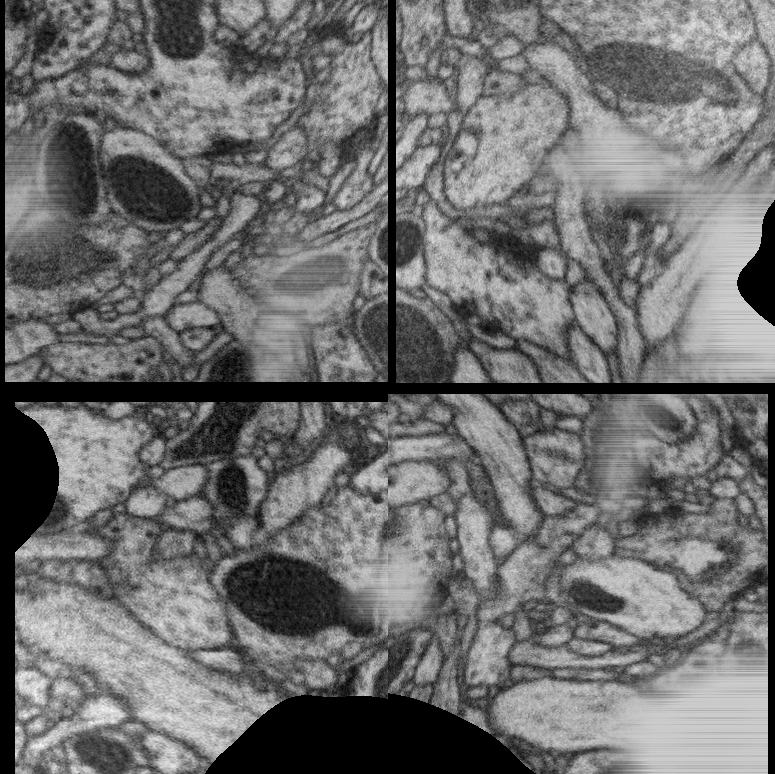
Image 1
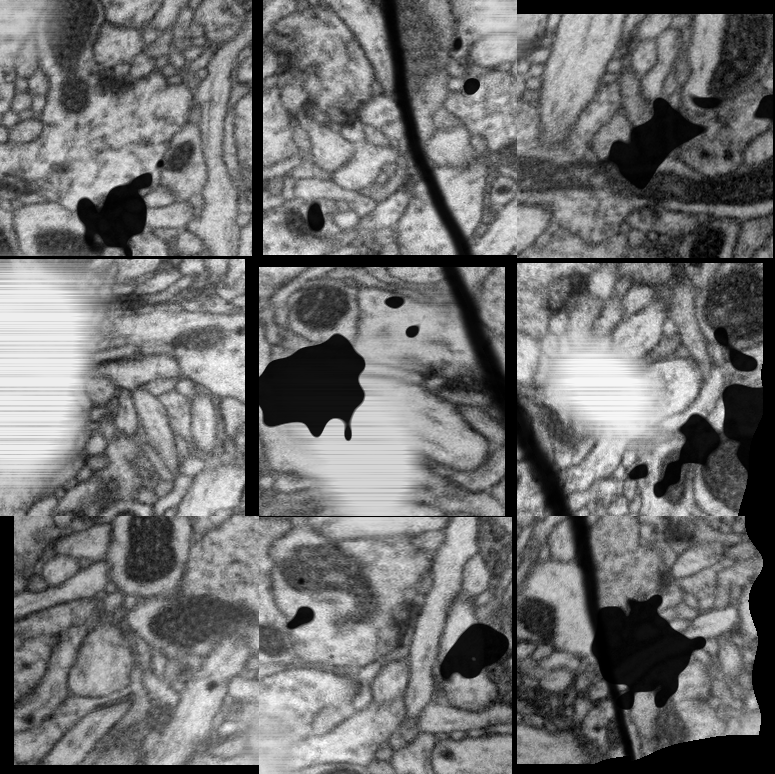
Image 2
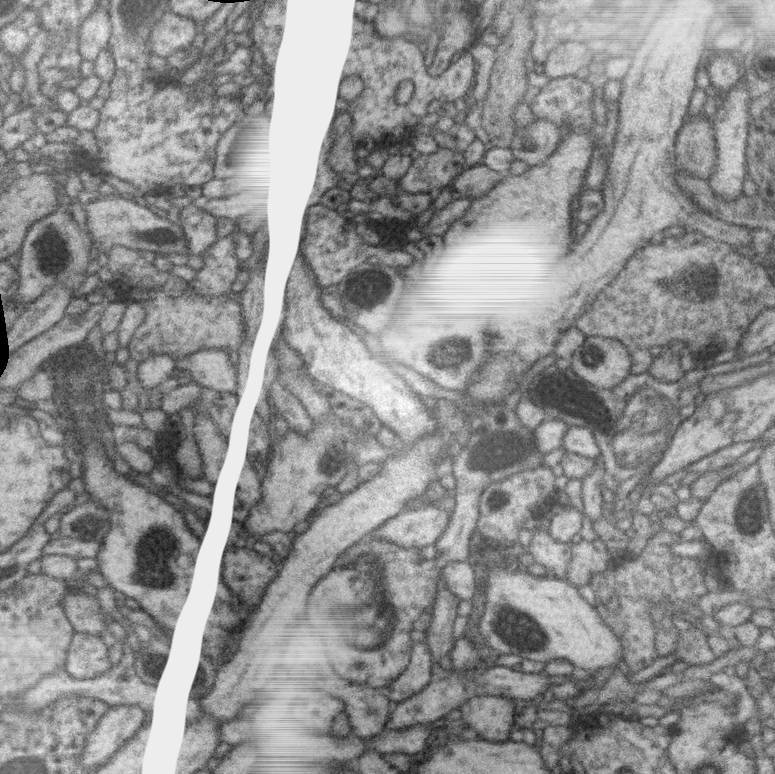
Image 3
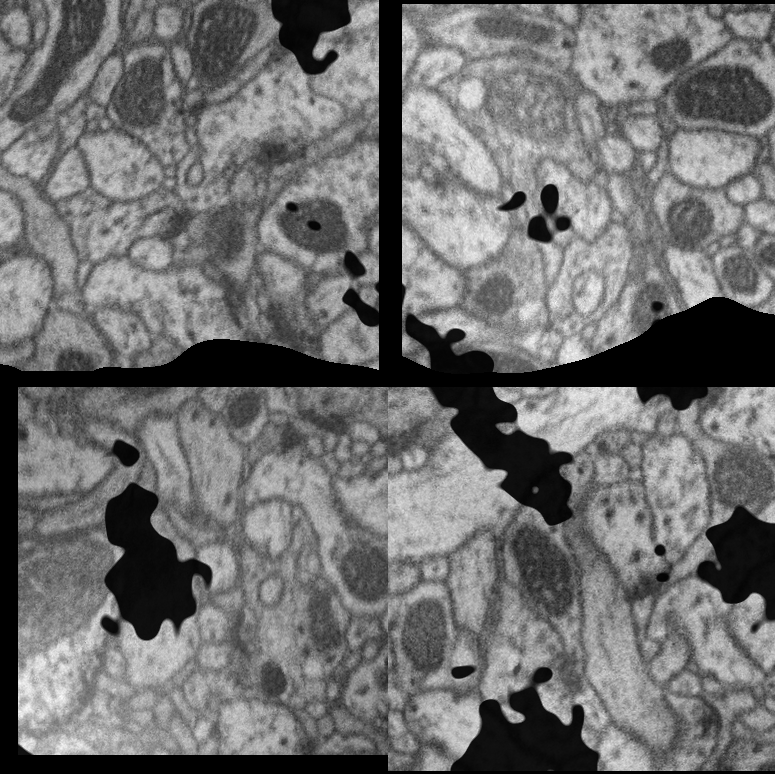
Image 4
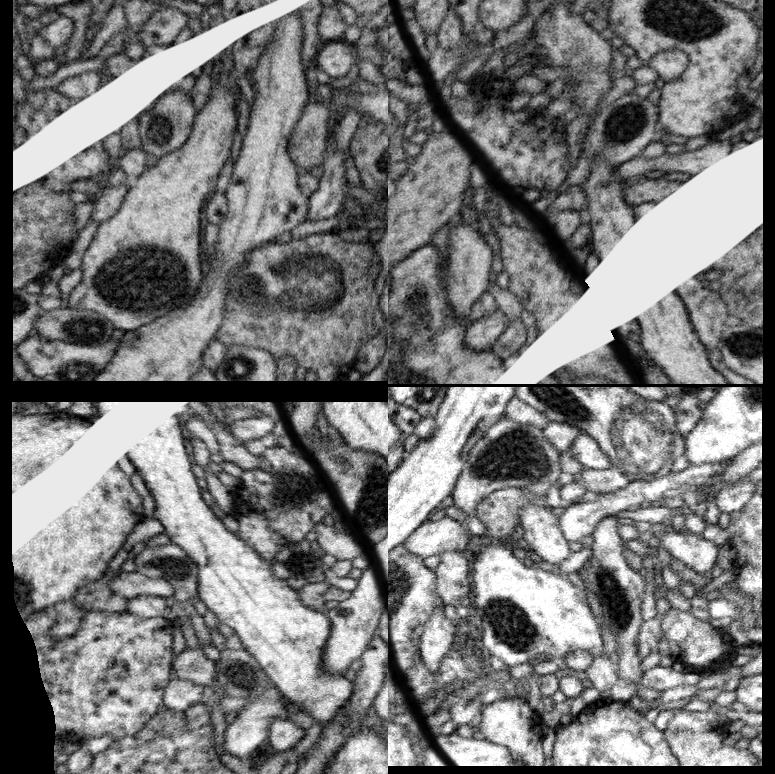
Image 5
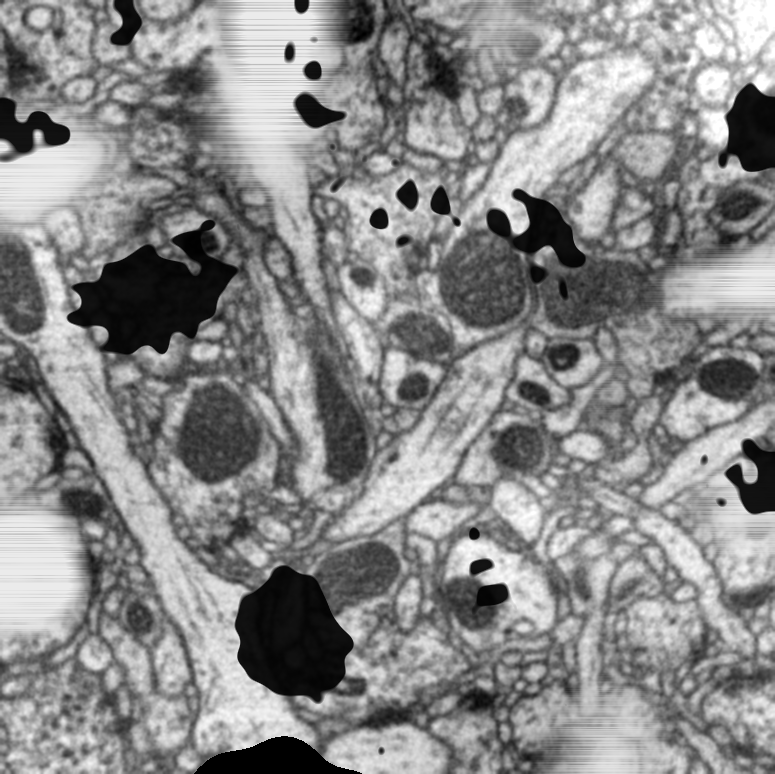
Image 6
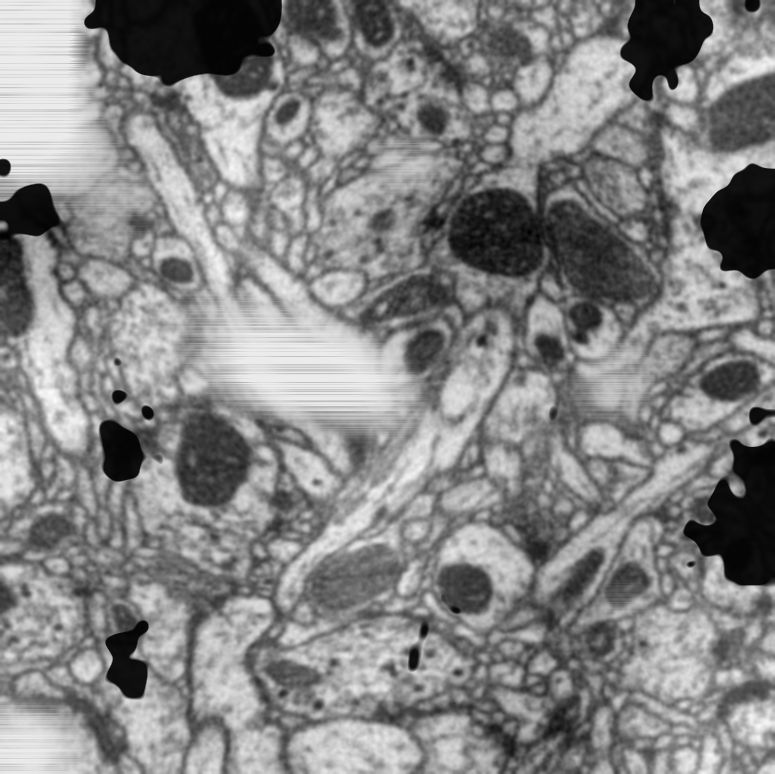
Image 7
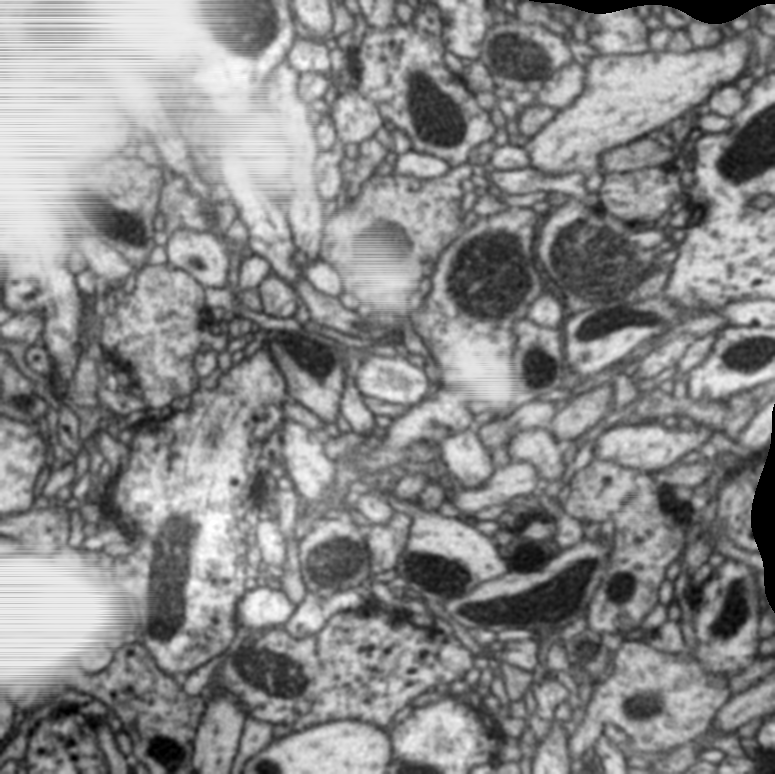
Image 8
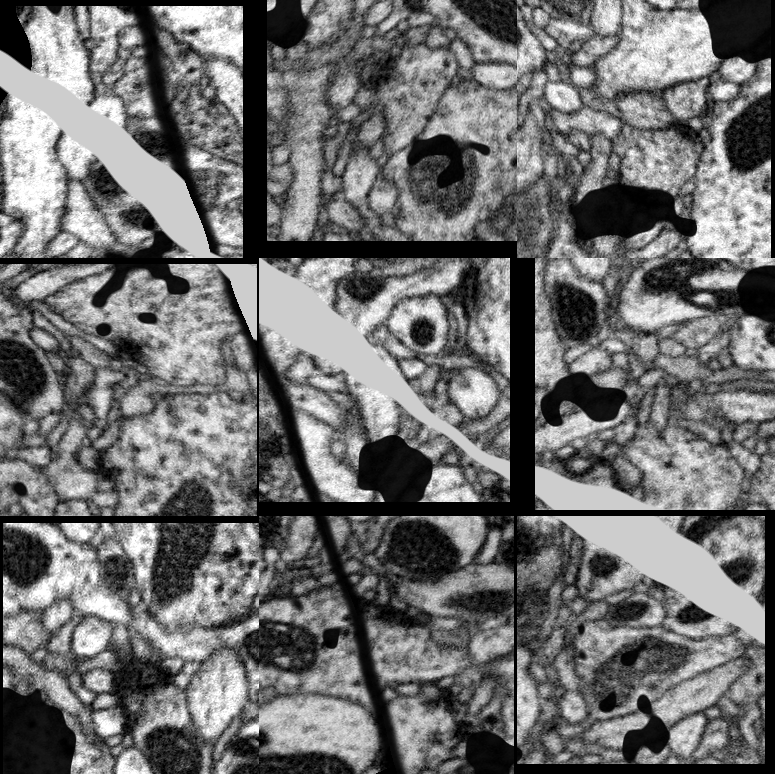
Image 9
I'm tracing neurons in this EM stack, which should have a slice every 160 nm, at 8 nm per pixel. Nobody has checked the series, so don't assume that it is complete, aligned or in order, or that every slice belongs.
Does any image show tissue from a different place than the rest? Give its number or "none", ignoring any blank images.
4

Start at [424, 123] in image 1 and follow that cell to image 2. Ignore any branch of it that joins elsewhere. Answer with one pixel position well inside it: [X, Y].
[361, 173]

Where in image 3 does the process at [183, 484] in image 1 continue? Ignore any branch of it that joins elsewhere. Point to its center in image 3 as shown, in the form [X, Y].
[77, 548]

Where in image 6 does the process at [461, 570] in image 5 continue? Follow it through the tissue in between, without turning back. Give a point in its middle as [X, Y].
[428, 550]

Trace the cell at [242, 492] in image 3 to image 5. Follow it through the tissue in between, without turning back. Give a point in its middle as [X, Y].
[334, 543]

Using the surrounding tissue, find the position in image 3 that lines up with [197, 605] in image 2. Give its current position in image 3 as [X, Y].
[222, 626]

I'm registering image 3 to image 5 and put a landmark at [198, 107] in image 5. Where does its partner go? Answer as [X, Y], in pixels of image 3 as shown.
[572, 110]

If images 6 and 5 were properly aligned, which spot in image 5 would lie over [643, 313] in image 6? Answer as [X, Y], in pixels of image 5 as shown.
[328, 304]

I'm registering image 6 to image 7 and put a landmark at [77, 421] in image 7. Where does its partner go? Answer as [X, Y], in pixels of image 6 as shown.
[92, 403]

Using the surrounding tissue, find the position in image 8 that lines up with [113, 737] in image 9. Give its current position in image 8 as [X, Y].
[128, 748]

